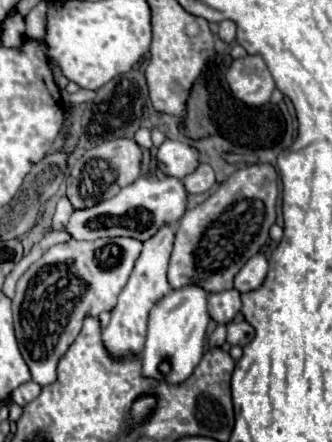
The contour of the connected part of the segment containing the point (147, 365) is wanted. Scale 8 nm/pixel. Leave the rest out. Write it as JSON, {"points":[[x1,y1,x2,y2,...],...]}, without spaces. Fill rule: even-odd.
{"points":[[184,286,184,290,172,290,164,298,160,298,160,302,150,310,150,318,148,318,148,336,146,336,146,344,142,350,142,372,144,372,144,376,152,376,156,380,166,380,168,384,184,382,192,374,192,370,198,366,198,362,204,354,204,336,206,336,208,324,210,324,208,294,204,294,204,290,200,290,200,286],[162,360,170,362,168,374,164,374,160,370]]}

